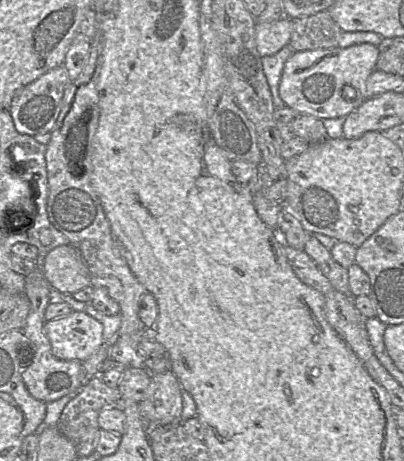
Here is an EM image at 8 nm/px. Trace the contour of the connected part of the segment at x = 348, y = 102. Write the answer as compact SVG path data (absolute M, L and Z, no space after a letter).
M362 43L347 48L317 49L294 52L286 61L279 83L279 95L286 106L322 120L346 117L366 100L366 81L375 70L378 46Z

